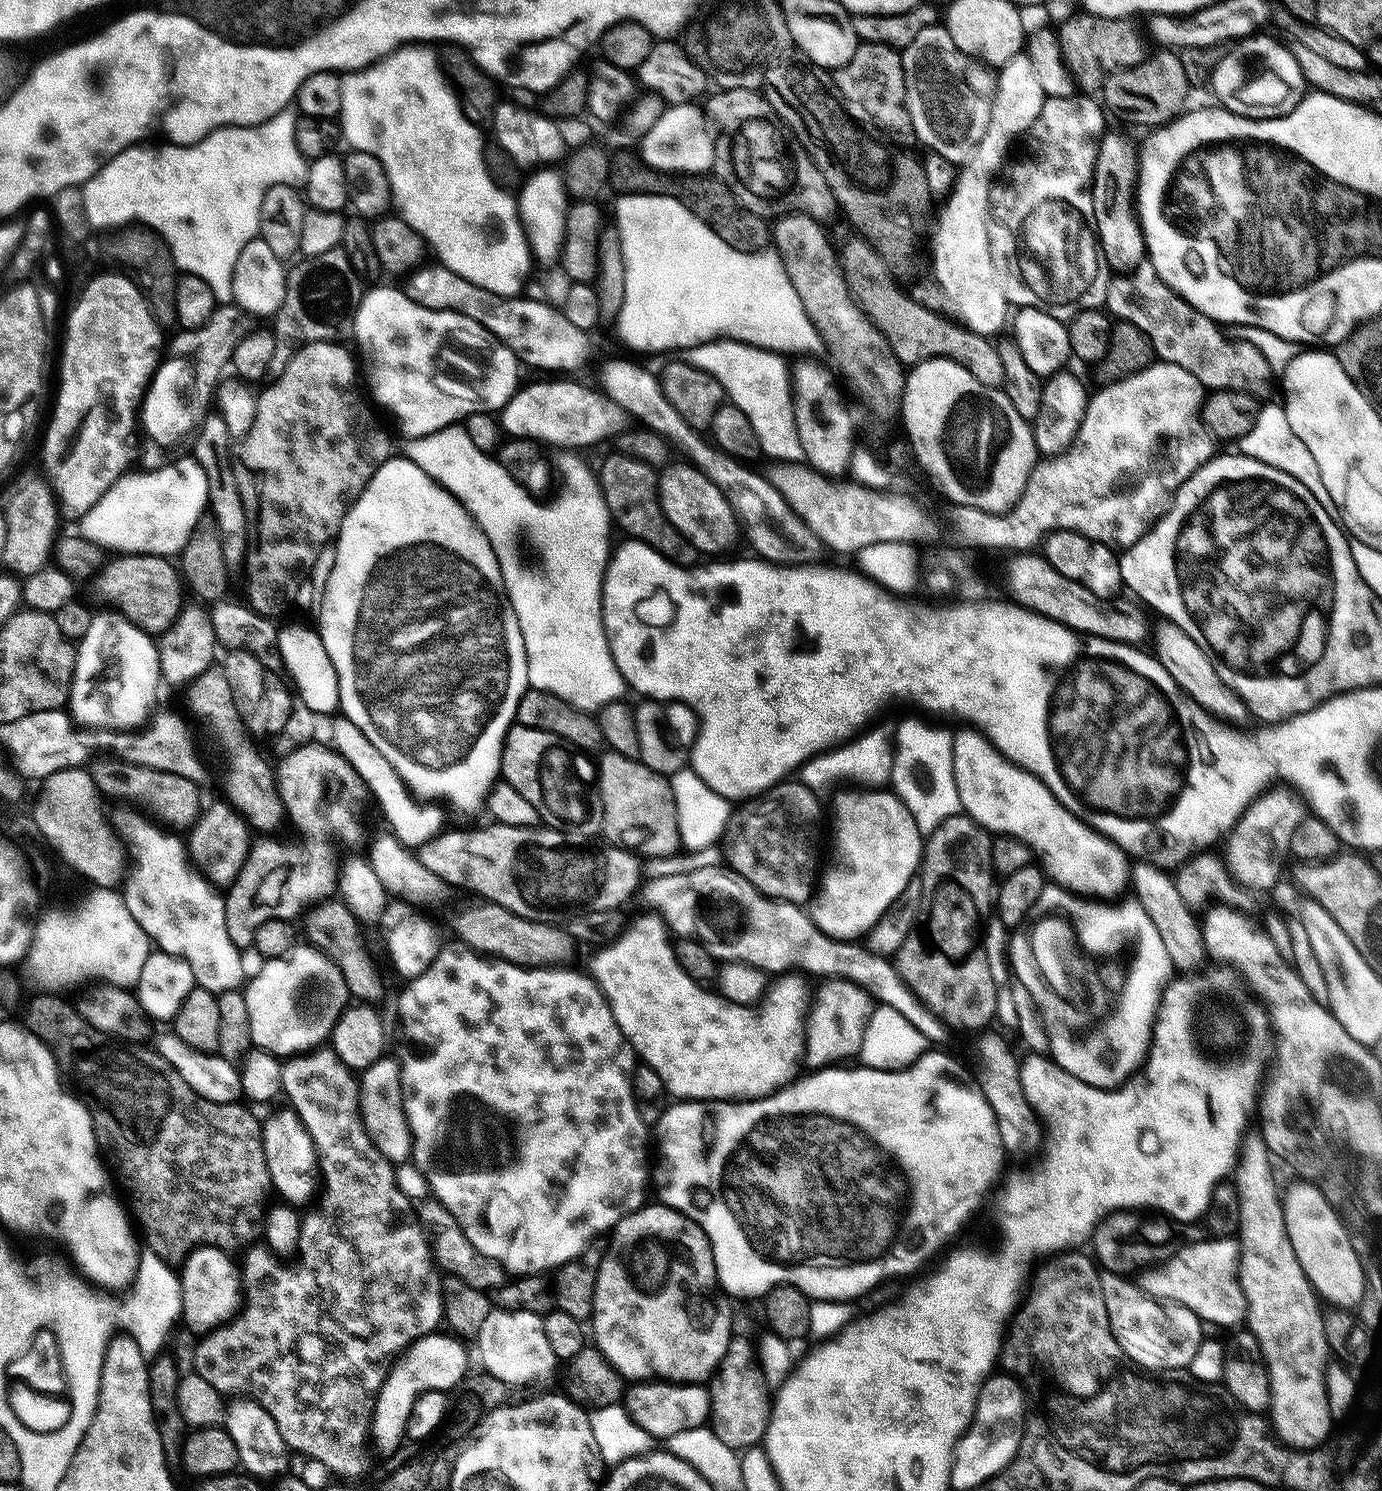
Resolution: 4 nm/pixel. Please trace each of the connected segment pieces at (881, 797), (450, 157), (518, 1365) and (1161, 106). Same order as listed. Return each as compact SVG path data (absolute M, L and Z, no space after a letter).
M854 790L858 792L840 792L832 800L832 857L828 860L828 865L823 865L822 871L818 876L818 883L814 888L814 895L810 901L810 915L812 921L818 926L820 932L827 936L833 936L836 940L845 942L855 941L863 937L878 922L878 918L884 911L893 904L896 899L904 893L906 886L917 875L922 859L922 833L920 827L914 822L910 810L900 801L899 796L892 790Z
M401 46L395 52L389 52L374 64L366 68L348 70L342 76L342 110L338 117L338 125L344 131L348 139L348 148L370 154L378 160L384 168L384 174L388 179L388 186L392 192L392 201L395 211L401 212L403 208L508 208L508 203L513 199L506 194L505 189L499 188L492 181L492 175L488 173L488 167L484 164L485 141L480 141L481 129L466 119L464 111L460 108L460 101L449 81L440 73L440 66L436 62L436 56L428 46Z
M494 1310L486 1314L486 1322L482 1322L482 1330L474 1338L474 1344L480 1351L480 1360L484 1368L496 1380L504 1384L532 1384L543 1376L552 1372L552 1367L558 1364L554 1352L550 1348L549 1339L543 1330L543 1319L541 1313L524 1312L525 1310Z
M1160 50L1157 56L1149 55L1138 66L1118 68L1106 78L1102 89L1102 104L1109 113L1117 112L1124 120L1133 120L1136 124L1152 124L1151 126L1163 126L1176 119L1185 111L1184 103L1188 100L1188 72L1184 64L1179 60L1177 53L1172 50Z

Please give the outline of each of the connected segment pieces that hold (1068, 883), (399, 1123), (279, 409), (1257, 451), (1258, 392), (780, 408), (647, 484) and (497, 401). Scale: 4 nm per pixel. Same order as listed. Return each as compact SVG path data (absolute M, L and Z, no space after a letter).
M968 730L972 732L956 732L952 737L952 757L954 758L954 782L958 786L958 798L960 799L960 807L963 809L967 815L971 816L981 828L987 830L992 834L999 834L1001 836L1013 836L1018 838L1022 842L1026 842L1029 848L1032 849L1033 853L1038 857L1039 867L1042 869L1045 877L1049 881L1052 880L1056 884L1061 884L1064 888L1069 888L1072 894L1079 894L1084 898L1092 898L1097 894L1095 892L1116 892L1120 888L1120 880L1127 881L1130 876L1130 871L1128 872L1129 861L1126 859L1125 853L1121 849L1117 848L1115 844L1106 836L1100 835L1099 832L1094 828L1088 827L1084 821L1079 820L1076 815L1070 810L1066 810L1057 800L1054 798L1054 794L1049 788L1047 788L1044 783L1039 780L1038 777L1033 776L1031 772L1027 772L1025 768L1020 768L1016 764L1012 763L1010 760L1005 760L1001 756L998 749L996 749L991 740L987 736L981 734L976 730Z
M385 1054L381 1056L380 1059L375 1060L369 1068L363 1069L361 1076L364 1077L360 1080L360 1092L358 1091L358 1099L360 1101L360 1116L364 1119L364 1128L368 1131L368 1139L376 1145L376 1149L378 1149L378 1151L380 1151L380 1153L382 1153L382 1155L386 1157L386 1159L389 1160L393 1166L400 1166L400 1163L402 1163L404 1159L407 1161L412 1155L412 1131L408 1125L406 1110L404 1109L404 1087L400 1084L400 1060L396 1058L391 1060L390 1056L391 1055Z
M327 340L326 342L304 342L297 347L300 349L289 358L288 365L280 372L280 377L264 393L261 391L257 395L254 426L250 426L250 434L246 434L243 440L239 441L237 448L240 449L236 452L236 460L231 461L238 482L238 494L242 494L242 506L248 523L248 550L244 553L244 564L246 569L248 568L246 603L259 616L277 618L276 616L282 615L287 610L288 603L300 592L300 583L303 582L304 575L315 566L320 551L327 544L329 547L340 535L340 527L349 508L360 497L370 478L374 478L376 471L394 456L391 438L380 429L378 421L368 420L367 414L364 413L364 404L356 393L356 364L352 361L351 354L343 348L344 346L343 343Z
M1265 403L1255 415L1252 429L1240 437L1238 447L1243 455L1266 462L1290 474L1290 478L1298 478L1298 482L1302 482L1302 486L1306 486L1306 490L1310 490L1310 494L1314 494L1314 498L1322 502L1322 510L1326 510L1326 514L1333 517L1337 515L1338 509L1334 506L1334 498L1330 498L1330 493L1326 491L1326 485L1322 482L1322 474L1318 474L1318 462L1314 462L1314 454L1306 450L1306 442L1302 442L1302 438L1298 438L1294 430L1290 430L1290 422L1284 413L1283 403Z
M1143 262L1132 269L1130 274L1120 274L1108 283L1106 308L1117 321L1133 324L1152 343L1152 351L1157 361L1173 364L1186 370L1189 377L1200 384L1205 384L1208 390L1223 390L1226 392L1245 392L1257 402L1268 402L1273 399L1272 391L1277 391L1278 380L1262 351L1245 341L1224 337L1225 329L1217 321L1202 314L1194 306L1190 306L1154 270L1150 262Z
M727 338L697 344L690 356L690 362L695 368L718 378L718 382L724 388L725 397L735 404L738 410L742 410L742 414L746 414L746 418L750 420L750 426L754 426L754 434L758 434L760 451L765 457L773 456L776 460L800 462L804 460L804 451L796 433L794 388L790 383L790 368L789 365L784 365L784 360L783 355L767 352L765 348L756 348L752 344L743 344L741 340Z
M619 450L613 452L613 456L608 456L601 462L600 476L598 472L600 493L604 495L611 523L615 527L617 524L625 532L625 537L650 546L670 563L677 564L680 568L693 567L698 559L696 547L666 518L660 505L657 469L638 458L626 456Z
M372 288L363 293L360 298L360 305L356 308L356 315L352 322L352 332L356 336L356 344L364 355L364 364L368 367L368 384L372 387L372 396L384 408L389 408L396 415L400 428L405 432L405 437L415 438L418 436L429 436L440 432L443 428L453 427L457 422L463 421L464 417L475 412L495 413L507 404L510 397L518 391L516 379L522 371L515 354L503 344L493 332L488 331L480 321L464 316L460 312L439 312L433 308L427 308L414 302L405 291L396 288Z

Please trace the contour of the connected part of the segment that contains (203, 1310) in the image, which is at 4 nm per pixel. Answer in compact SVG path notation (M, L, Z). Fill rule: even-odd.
M197 1246L184 1257L179 1269L182 1306L180 1315L185 1324L195 1334L207 1334L213 1328L219 1328L236 1315L242 1303L242 1282L238 1277L238 1268L227 1251L211 1246Z

